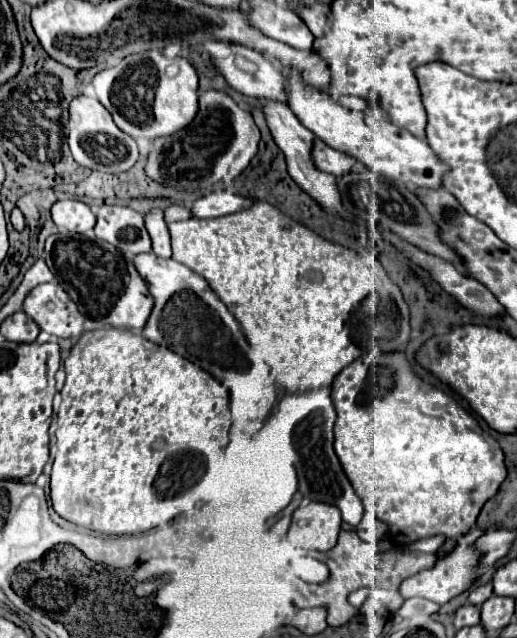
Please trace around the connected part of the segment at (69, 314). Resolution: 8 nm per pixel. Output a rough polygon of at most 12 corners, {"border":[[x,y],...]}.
{"border":[[56,282],[32,288],[24,312],[40,330],[78,338],[84,316]]}

